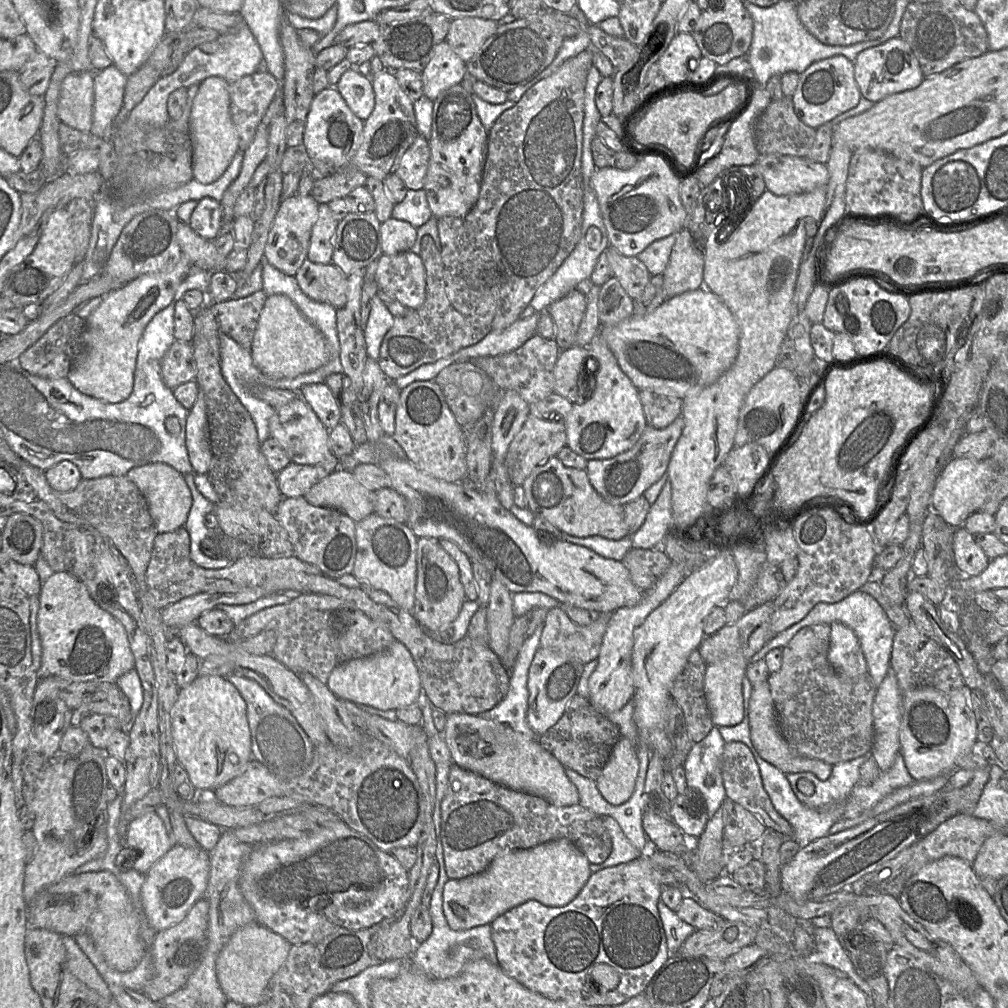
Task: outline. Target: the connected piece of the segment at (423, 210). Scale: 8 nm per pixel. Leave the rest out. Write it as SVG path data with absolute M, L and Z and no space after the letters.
M407 189L405 198L393 205L391 217L404 220L414 228L426 223L432 214L423 189Z

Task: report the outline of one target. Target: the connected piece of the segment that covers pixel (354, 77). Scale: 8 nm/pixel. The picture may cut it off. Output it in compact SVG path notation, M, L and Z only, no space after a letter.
M353 67L342 74L341 78L334 87L340 93L350 110L358 118L364 121L370 116L375 105L374 90L372 87L371 77L362 75L357 70L357 67Z

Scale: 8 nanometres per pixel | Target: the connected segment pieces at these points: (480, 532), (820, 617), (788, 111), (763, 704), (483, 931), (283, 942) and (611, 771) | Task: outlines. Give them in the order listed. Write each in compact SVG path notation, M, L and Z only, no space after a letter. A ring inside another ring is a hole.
M368 357L358 403L367 442L377 449L377 465L388 475L390 488L405 499L408 511L405 524L418 538L445 538L455 542L470 560L485 565L491 577L498 579L511 593L541 592L556 599L561 606L576 606L600 614L613 613L641 601L643 592L634 585L622 561L602 557L586 547L564 540L546 543L542 533L522 523L502 506L490 473L478 487L469 481L447 482L419 470L382 444L385 434L378 418L378 404L388 380L378 361Z
M856 591L837 603L817 604L801 621L771 638L762 649L751 658L750 662L765 659L766 655L773 649L783 649L804 628L814 625L830 625L833 622L840 622L854 631L866 659L869 676L877 690L889 670L896 630L878 601L871 595L861 591Z
M793 71L781 75L781 87L784 97L777 101L771 101L757 119L754 126L754 141L760 155L808 156L815 141L816 129L805 125L794 111L792 96L799 78L800 74Z
M768 680L752 687L749 704L749 725L752 743L761 758L780 769L785 774L811 772L821 780L825 780L830 776L833 767L831 764L798 754L782 736L778 727L776 711Z
M443 865L443 868L439 868L439 877L429 906L432 931L420 946L415 947L410 957L411 965L416 966L428 976L440 979L457 975L468 962L478 959L486 959L493 964L497 964L490 924L477 926L468 930L453 930L449 927L443 913L443 891L448 880L445 865ZM470 942L477 942L479 948L474 950L468 947L468 943Z
M258 923L235 931L216 958L217 979L226 998L242 1006L256 1006L266 1001L269 981L291 948L286 939Z
M621 736L596 781L606 801L612 805L627 802L634 792L638 770L636 747L629 739Z

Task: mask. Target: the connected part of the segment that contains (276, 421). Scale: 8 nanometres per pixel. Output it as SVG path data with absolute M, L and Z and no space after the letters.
M300 395L292 402L275 409L275 413L269 421L269 433L270 437L275 439L285 450L291 462L300 465L318 465L333 456L329 441L329 429L324 426Z

